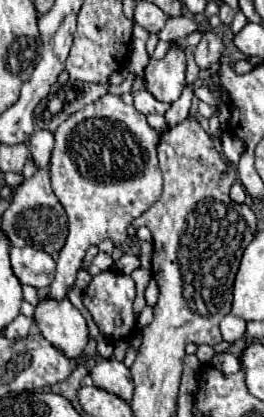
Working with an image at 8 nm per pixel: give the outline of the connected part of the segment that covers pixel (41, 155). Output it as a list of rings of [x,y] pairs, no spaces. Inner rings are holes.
[[[37,130],[29,138],[29,152],[37,168],[47,168],[53,150],[53,132]]]

